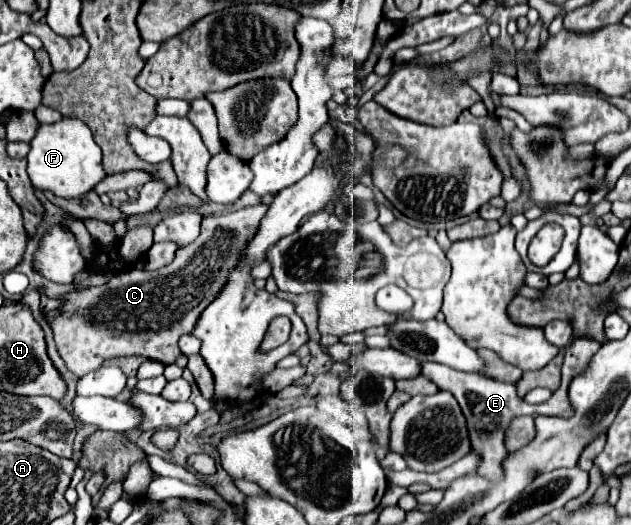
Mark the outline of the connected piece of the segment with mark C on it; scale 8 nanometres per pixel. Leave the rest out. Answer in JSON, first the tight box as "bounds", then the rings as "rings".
{"bounds":[52,204,266,376],"rings":[[[256,204],[230,214],[206,216],[200,236],[184,250],[178,250],[172,264],[156,272],[126,268],[102,286],[66,294],[64,314],[52,322],[52,332],[68,370],[84,376],[110,358],[132,354],[172,364],[182,354],[178,348],[180,336],[196,326],[200,314],[228,284],[230,274],[242,266],[244,250],[266,212],[266,204]]]}

